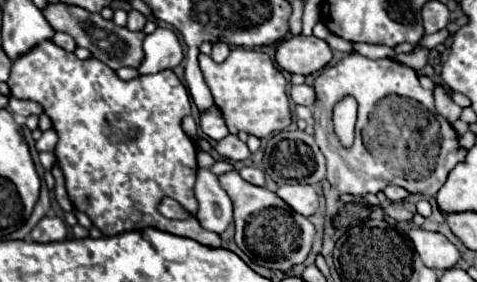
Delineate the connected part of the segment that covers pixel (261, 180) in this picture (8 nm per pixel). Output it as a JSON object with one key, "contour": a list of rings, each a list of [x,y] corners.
{"contour":[[[246,166],[240,170],[240,176],[250,182],[250,184],[256,184],[256,186],[264,186],[266,184],[266,178],[264,178],[264,172],[260,168],[254,168],[254,166]]]}

